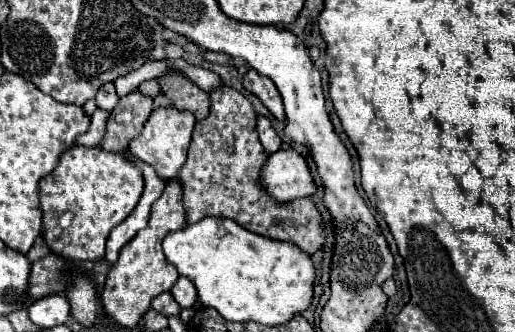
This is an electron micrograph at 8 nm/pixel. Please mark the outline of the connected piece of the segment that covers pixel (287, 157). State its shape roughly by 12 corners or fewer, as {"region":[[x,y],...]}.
{"region":[[295,149],[273,153],[261,183],[279,203],[317,191]]}

